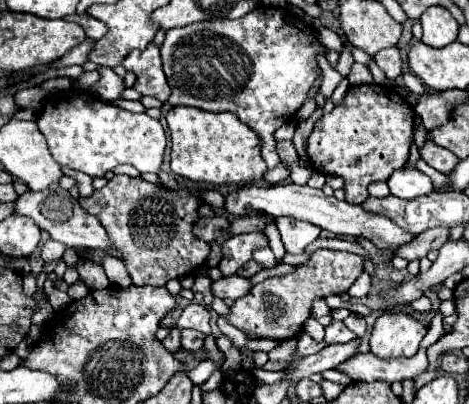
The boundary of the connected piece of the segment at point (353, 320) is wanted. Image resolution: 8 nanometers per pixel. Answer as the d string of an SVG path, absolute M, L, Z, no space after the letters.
M350 314L346 320L344 320L344 324L360 338L360 336L364 336L366 334L366 330L368 330L368 326L366 326L366 320L362 318L362 316L358 316L358 314Z

